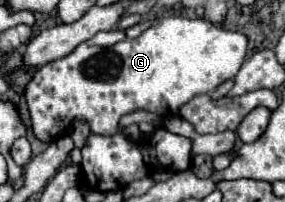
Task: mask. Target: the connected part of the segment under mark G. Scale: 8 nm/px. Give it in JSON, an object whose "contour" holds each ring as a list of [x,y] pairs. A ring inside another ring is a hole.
{"contour":[[[164,17],[146,25],[144,31],[130,37],[128,31],[98,33],[94,39],[80,43],[70,55],[40,67],[26,87],[26,103],[32,119],[34,135],[40,141],[54,141],[70,131],[74,119],[90,123],[94,133],[114,135],[122,115],[134,109],[146,109],[160,117],[176,115],[182,103],[188,103],[194,95],[210,93],[226,79],[232,79],[248,53],[248,39],[238,31],[216,27],[206,19]]]}

